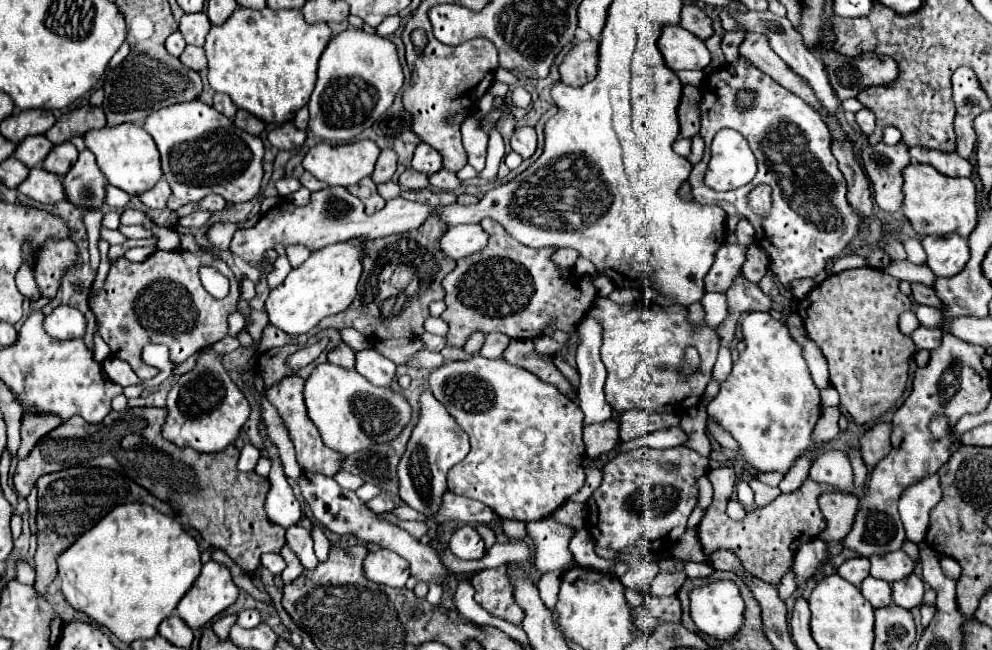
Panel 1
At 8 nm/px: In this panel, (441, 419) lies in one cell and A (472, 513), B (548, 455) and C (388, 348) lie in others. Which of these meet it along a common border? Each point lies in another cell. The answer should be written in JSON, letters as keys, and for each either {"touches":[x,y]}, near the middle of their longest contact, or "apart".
{"A":{"touches":[441,504]},"B":{"touches":[458,426]},"C":"apart"}

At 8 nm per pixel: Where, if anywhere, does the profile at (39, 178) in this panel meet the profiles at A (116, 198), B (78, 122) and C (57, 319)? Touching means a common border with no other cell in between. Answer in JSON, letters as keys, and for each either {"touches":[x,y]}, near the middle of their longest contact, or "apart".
{"A":"apart","B":"apart","C":"apart"}

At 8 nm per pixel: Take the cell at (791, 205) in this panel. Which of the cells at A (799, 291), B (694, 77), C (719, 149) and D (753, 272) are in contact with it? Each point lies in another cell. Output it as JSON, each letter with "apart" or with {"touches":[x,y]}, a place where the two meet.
{"A":{"touches":[797,279]},"B":{"touches":[704,79]},"C":{"touches":[709,160]},"D":{"touches":[764,252]}}

